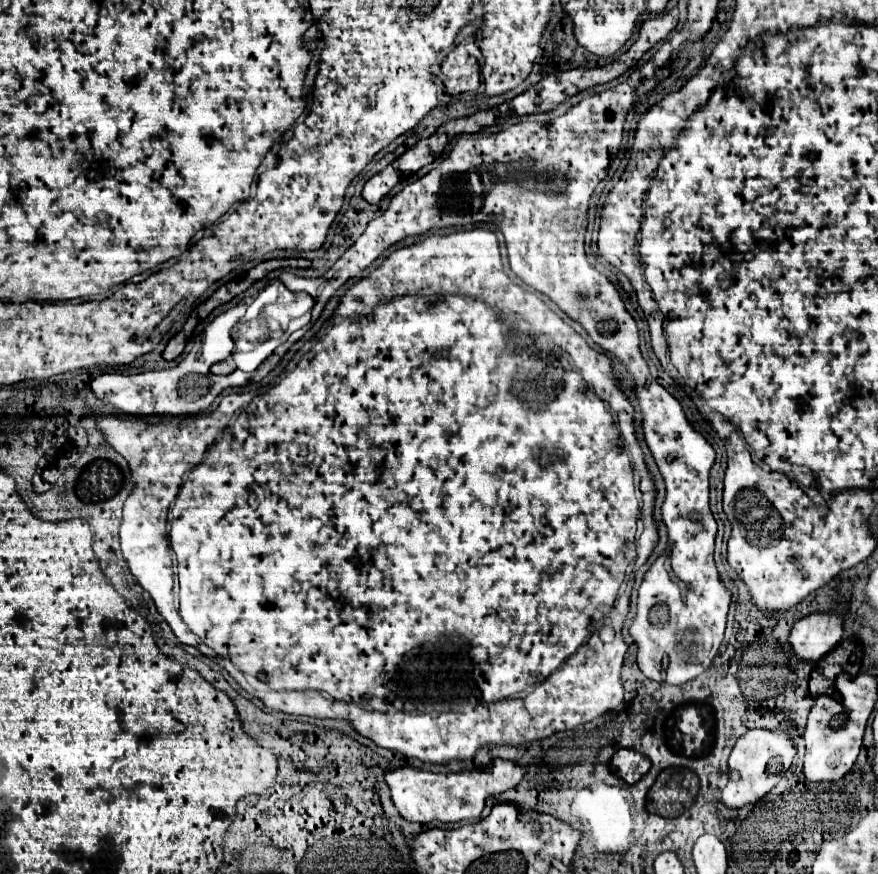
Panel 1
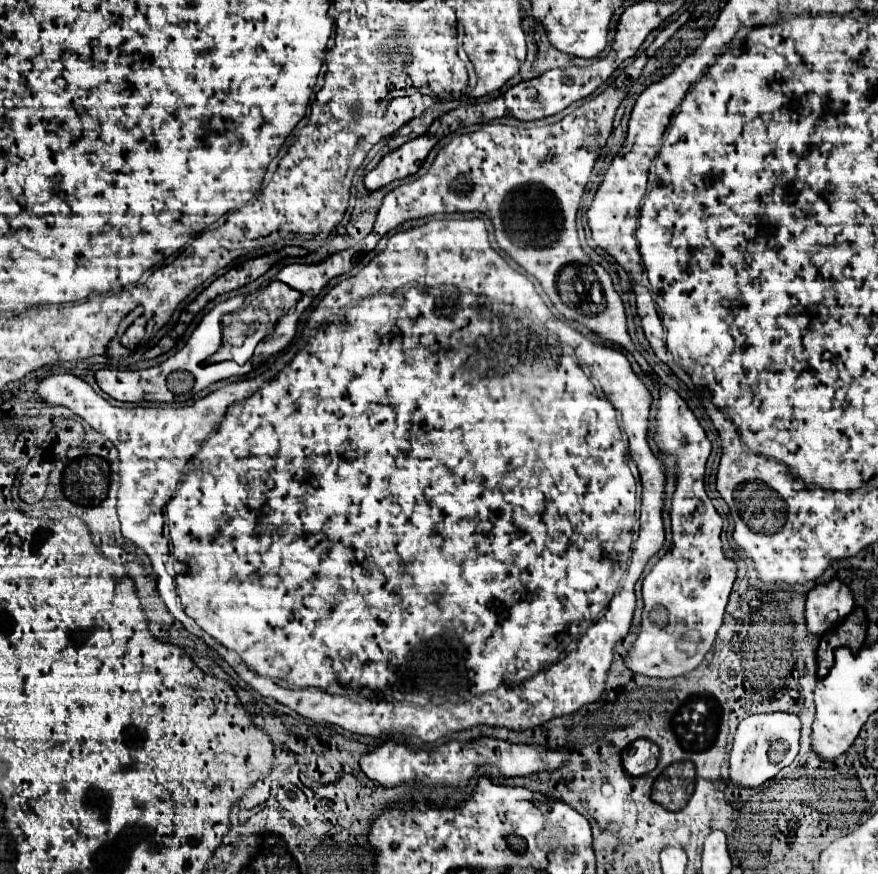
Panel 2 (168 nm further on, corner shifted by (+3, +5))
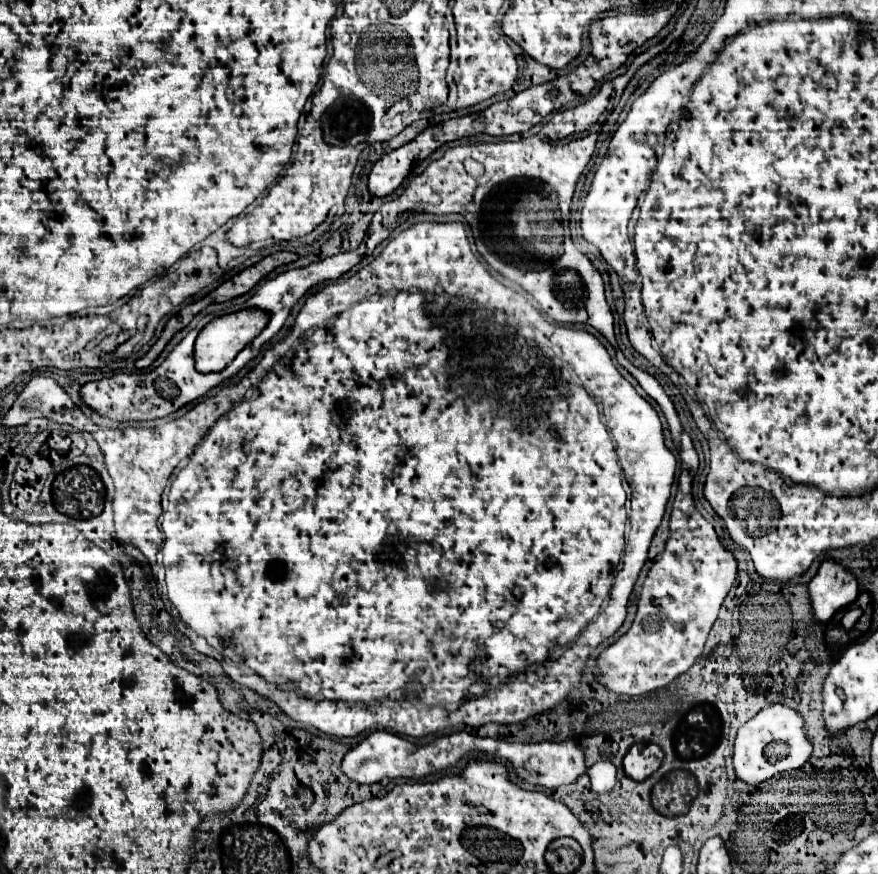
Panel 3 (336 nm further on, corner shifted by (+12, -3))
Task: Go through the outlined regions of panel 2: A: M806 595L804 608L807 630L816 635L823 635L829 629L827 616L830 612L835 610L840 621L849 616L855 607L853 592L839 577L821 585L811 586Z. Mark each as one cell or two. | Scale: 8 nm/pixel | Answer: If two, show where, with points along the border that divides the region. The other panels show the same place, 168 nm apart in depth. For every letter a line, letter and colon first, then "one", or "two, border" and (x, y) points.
A: one

